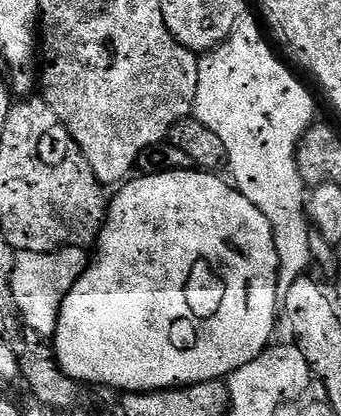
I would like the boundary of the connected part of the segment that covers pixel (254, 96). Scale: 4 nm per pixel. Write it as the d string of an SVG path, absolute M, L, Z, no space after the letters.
M250 16L240 18L226 42L199 58L193 117L224 142L230 177L239 191L247 195L250 202L262 204L263 214L275 214L275 227L271 230L283 230L283 258L278 260L278 296L286 299L296 280L304 277L313 266L309 252L309 236L313 229L307 212L309 194L297 168L295 150L303 133L316 121L315 102L310 92L291 75L290 68L271 51L270 44L263 39L258 24Z

